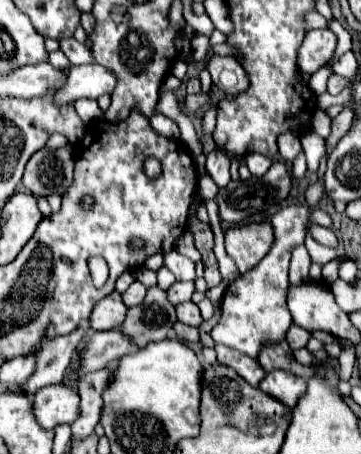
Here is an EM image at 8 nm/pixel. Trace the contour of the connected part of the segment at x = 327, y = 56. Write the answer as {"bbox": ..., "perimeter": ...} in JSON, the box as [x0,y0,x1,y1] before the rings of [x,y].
{"bbox":[298,28,336,74],"perimeter":[[[328,28],[308,30],[300,48],[298,48],[298,68],[314,74],[320,66],[328,64],[336,50],[336,34]]]}

